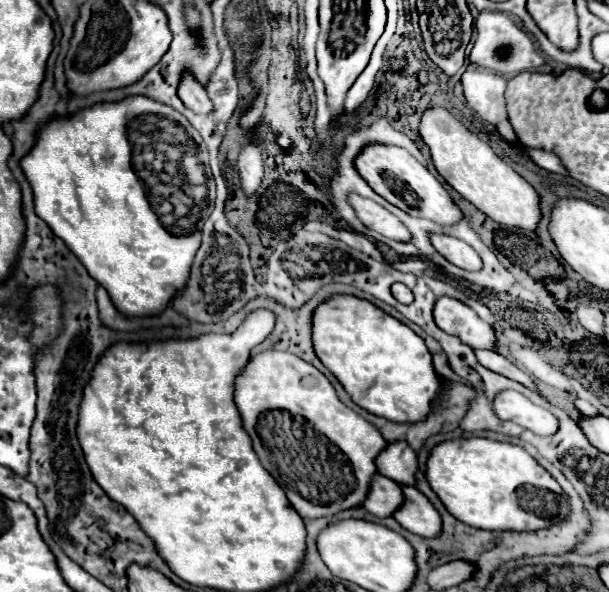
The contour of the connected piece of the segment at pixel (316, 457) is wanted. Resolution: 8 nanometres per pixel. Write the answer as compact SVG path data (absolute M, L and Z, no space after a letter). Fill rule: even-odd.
M266 350L250 358L240 374L234 402L260 464L274 476L302 518L336 516L362 506L370 480L378 474L376 458L388 442L376 426L340 404L334 386L320 370L294 354ZM268 412L274 414L260 438L260 416Z

